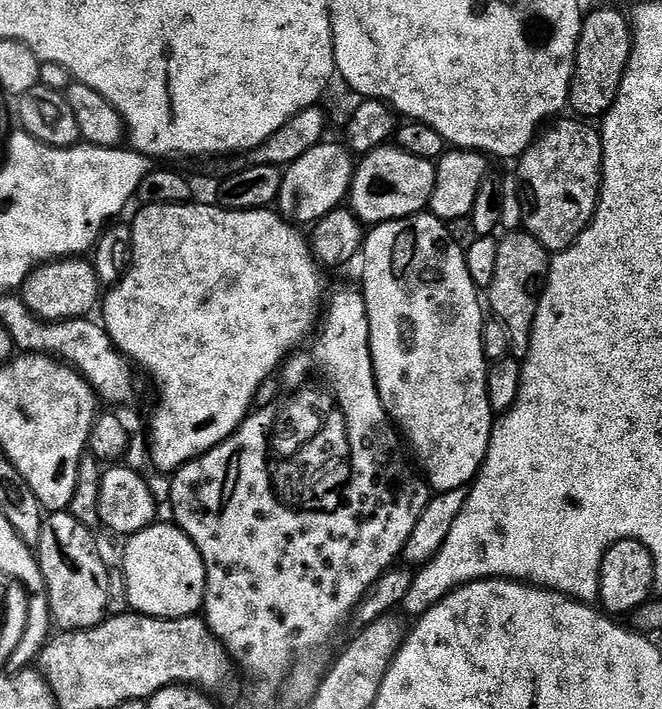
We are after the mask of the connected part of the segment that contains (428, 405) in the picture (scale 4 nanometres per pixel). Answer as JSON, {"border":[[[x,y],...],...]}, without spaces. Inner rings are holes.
{"border":[[[431,214],[408,216],[405,220],[387,220],[385,224],[377,224],[364,237],[362,261],[364,260],[364,288],[362,295],[366,302],[366,314],[370,326],[370,354],[376,375],[376,389],[380,395],[382,406],[389,420],[402,433],[403,439],[412,443],[412,448],[422,468],[421,473],[428,486],[435,492],[467,487],[480,470],[485,460],[486,450],[490,446],[490,434],[494,423],[494,413],[488,397],[489,361],[484,358],[482,350],[482,330],[486,312],[480,309],[478,289],[470,278],[470,270],[466,270],[464,249],[457,246],[454,238],[450,238],[448,225]]]}

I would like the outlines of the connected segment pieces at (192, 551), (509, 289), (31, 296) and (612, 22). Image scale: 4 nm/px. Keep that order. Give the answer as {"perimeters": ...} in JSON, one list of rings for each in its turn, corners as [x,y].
{"perimeters":[[[[157,522],[127,537],[124,548],[124,588],[133,613],[177,620],[197,615],[204,607],[206,570],[194,542],[175,523]]],[[[509,232],[498,246],[498,266],[494,269],[494,282],[486,290],[486,300],[492,303],[491,315],[506,326],[508,350],[511,355],[523,358],[528,352],[536,311],[540,305],[540,293],[548,279],[550,253],[529,232]]],[[[61,258],[55,262],[45,262],[30,273],[22,285],[24,305],[45,322],[87,317],[95,304],[97,307],[101,296],[101,280],[96,276],[93,265],[87,259],[84,261],[84,258]]],[[[596,8],[583,17],[576,47],[576,64],[572,67],[572,85],[568,102],[580,118],[603,118],[614,106],[626,66],[632,53],[632,25],[629,17],[614,8]]]]}

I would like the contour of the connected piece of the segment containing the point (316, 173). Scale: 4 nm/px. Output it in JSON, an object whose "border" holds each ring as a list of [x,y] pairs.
{"border":[[[321,142],[314,150],[306,150],[302,158],[283,169],[278,211],[285,220],[297,226],[311,226],[341,207],[349,199],[354,173],[353,153],[343,143]]]}

